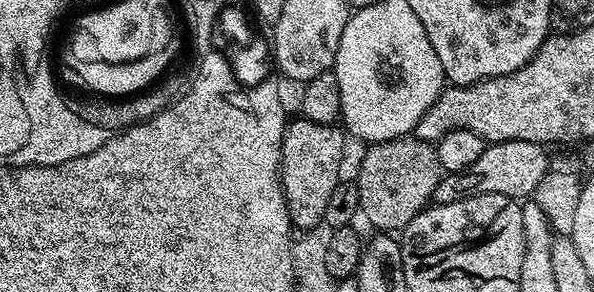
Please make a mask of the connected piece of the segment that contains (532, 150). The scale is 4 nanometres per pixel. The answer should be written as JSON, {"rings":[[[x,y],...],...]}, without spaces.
{"rings":[[[502,141],[488,143],[482,157],[461,171],[449,171],[440,180],[434,196],[436,203],[449,203],[467,195],[505,195],[520,201],[531,196],[544,179],[550,166],[550,156],[541,144],[530,141]]]}

